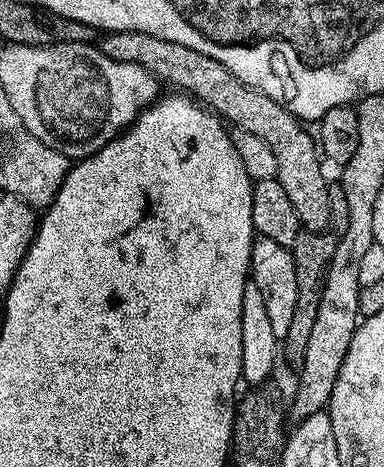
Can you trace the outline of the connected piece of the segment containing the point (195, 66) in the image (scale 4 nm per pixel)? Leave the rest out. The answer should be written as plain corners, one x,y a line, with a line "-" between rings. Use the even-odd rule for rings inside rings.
115,30
101,39
100,49
112,56
112,60
136,64
155,78
179,86
182,89
179,91
185,92
215,114
227,119
230,117
235,127
252,132
252,136
260,136
276,155
277,180
280,188
284,188
292,208
296,208
299,227
302,230
325,231
330,226
330,186
322,171
324,162
320,157
319,143
315,135
311,131
309,134
302,127
305,125
283,106
276,104
272,96
264,96
264,92
244,84
232,72
228,72
220,60
212,60
212,56
204,56
204,52
196,52
196,48
187,48
185,44
175,44
173,40
160,40
160,36

